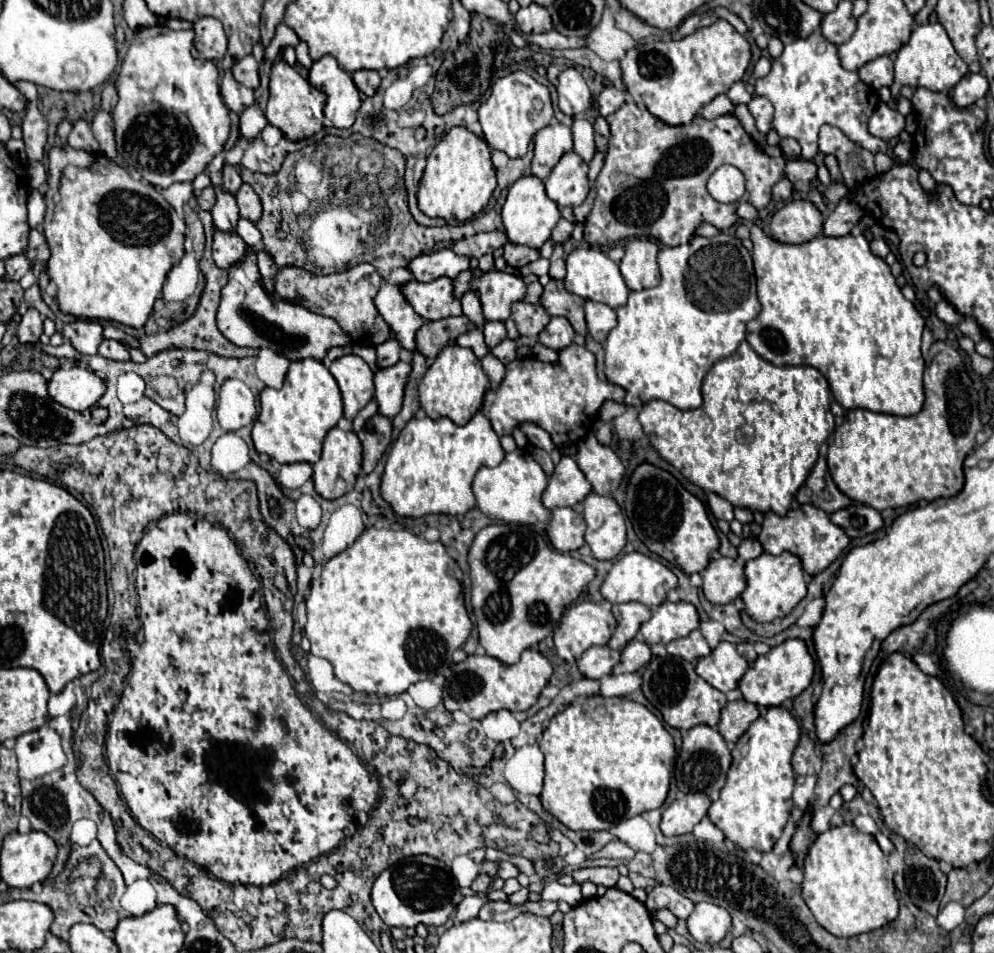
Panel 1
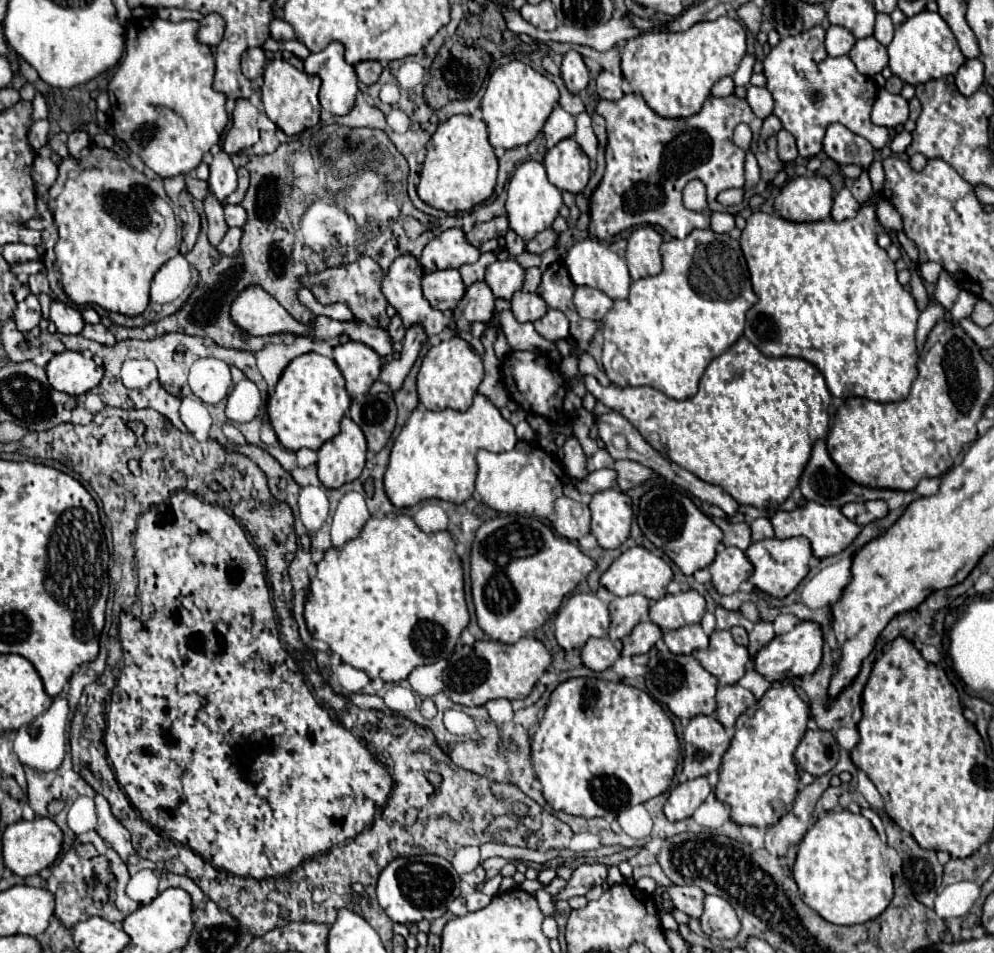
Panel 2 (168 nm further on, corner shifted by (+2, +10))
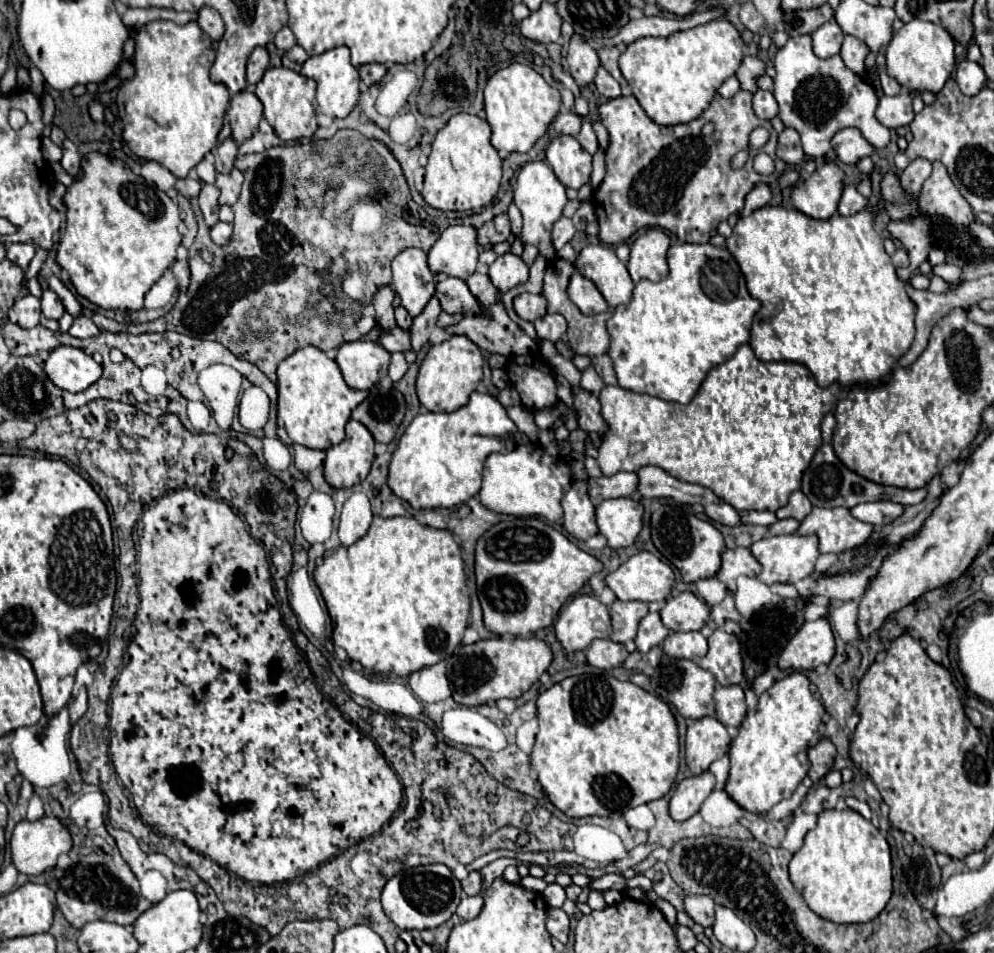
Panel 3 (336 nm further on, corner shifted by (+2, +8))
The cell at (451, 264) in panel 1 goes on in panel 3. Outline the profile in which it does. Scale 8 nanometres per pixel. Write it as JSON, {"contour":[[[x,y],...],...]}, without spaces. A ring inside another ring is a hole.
{"contour":[[[449,226],[427,254],[429,270],[467,280],[477,266],[477,230],[473,226]]]}

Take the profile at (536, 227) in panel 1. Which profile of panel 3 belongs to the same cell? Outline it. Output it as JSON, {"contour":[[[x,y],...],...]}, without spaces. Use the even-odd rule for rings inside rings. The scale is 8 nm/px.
{"contour":[[[527,162],[517,174],[517,186],[513,192],[513,202],[523,214],[523,244],[533,244],[545,258],[555,258],[555,250],[549,248],[549,236],[553,224],[561,218],[561,210],[567,204],[565,186],[557,180],[553,170],[545,162]]]}

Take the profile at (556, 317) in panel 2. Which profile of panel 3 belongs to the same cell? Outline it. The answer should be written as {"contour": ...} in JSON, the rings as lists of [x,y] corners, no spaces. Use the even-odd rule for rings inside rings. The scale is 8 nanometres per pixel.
{"contour":[[[545,314],[543,318],[535,320],[535,330],[537,330],[539,338],[557,342],[557,340],[561,340],[565,336],[567,322],[565,322],[565,318],[561,314]]]}

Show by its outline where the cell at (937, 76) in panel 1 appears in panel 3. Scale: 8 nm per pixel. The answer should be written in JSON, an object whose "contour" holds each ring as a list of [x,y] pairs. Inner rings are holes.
{"contour":[[[911,20],[893,34],[893,40],[887,46],[887,74],[893,76],[907,90],[939,92],[955,70],[953,48],[955,42],[943,26],[925,20]]]}

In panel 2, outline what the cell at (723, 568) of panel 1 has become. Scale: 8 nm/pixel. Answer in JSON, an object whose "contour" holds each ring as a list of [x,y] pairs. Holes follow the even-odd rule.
{"contour":[[[721,548],[709,566],[713,576],[713,586],[719,594],[733,594],[737,592],[739,584],[745,582],[753,574],[753,564],[739,548]]]}

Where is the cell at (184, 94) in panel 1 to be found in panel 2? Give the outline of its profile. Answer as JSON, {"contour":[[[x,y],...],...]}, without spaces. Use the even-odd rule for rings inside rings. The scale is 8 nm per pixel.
{"contour":[[[157,16],[133,20],[125,32],[125,56],[119,70],[109,82],[109,94],[115,96],[119,108],[117,112],[113,112],[113,128],[117,138],[121,138],[131,152],[139,154],[143,162],[161,178],[189,174],[193,168],[197,168],[203,154],[219,142],[219,136],[229,120],[225,112],[225,94],[211,88],[215,58],[211,54],[211,48],[197,40],[197,30],[199,22],[195,20],[185,20],[177,24],[161,20]]]}

